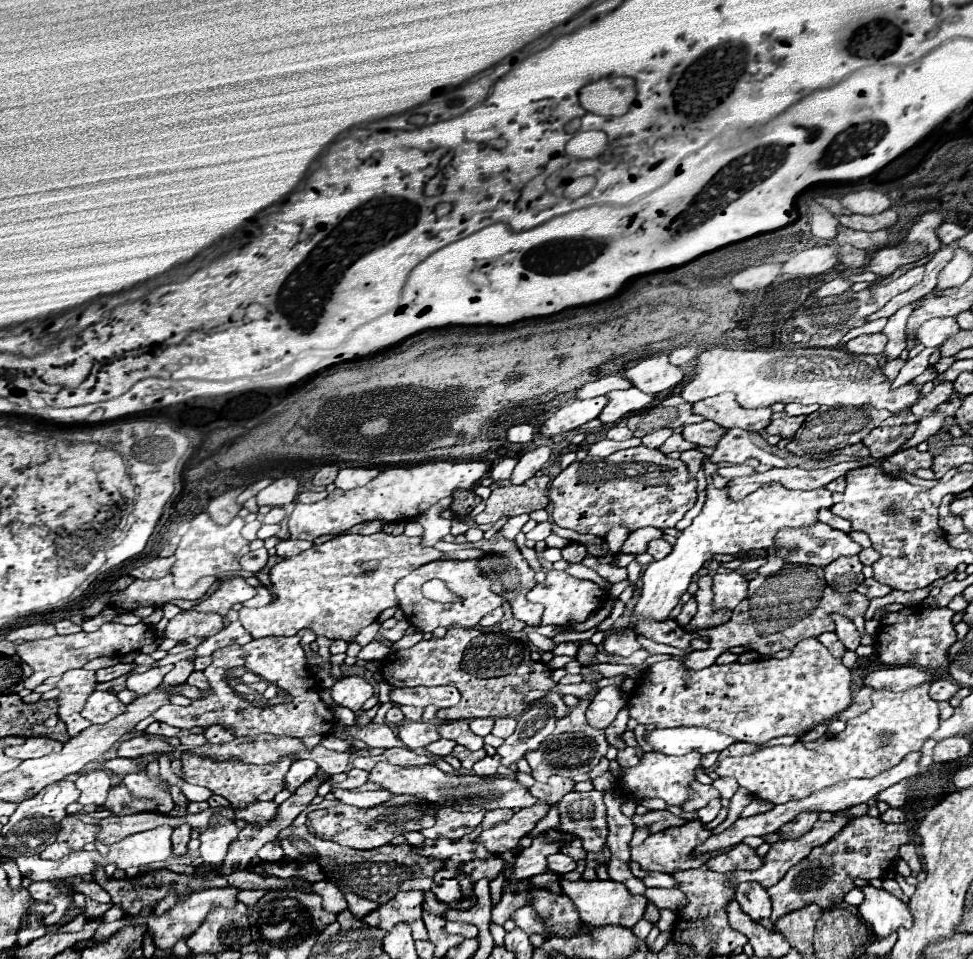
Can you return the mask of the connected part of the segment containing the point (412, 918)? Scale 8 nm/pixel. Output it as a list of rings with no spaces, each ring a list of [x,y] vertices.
[[[398,891],[392,901],[386,905],[380,905],[372,913],[368,913],[362,921],[370,927],[380,929],[392,929],[396,923],[406,923],[412,929],[414,939],[428,939],[428,933],[424,929],[422,921],[422,891]]]

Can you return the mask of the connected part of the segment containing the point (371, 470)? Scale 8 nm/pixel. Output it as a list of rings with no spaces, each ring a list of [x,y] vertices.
[[[344,467],[340,469],[334,485],[340,489],[356,489],[372,481],[380,473],[378,467]]]

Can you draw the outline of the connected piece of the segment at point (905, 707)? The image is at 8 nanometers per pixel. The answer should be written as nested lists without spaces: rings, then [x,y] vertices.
[[[930,683],[894,693],[872,693],[872,707],[846,721],[846,729],[836,737],[828,737],[818,749],[806,749],[802,743],[790,747],[766,747],[752,755],[728,757],[718,761],[720,777],[734,777],[740,787],[774,805],[792,799],[804,799],[814,791],[826,789],[838,781],[852,777],[876,777],[878,773],[898,765],[908,753],[920,751],[924,741],[938,729],[938,703],[928,695]]]

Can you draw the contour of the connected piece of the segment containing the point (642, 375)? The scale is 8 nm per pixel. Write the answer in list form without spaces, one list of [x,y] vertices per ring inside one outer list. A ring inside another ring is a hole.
[[[666,353],[642,359],[634,367],[626,369],[622,373],[624,379],[628,379],[634,387],[648,395],[656,395],[660,391],[672,389],[684,379],[684,371],[668,361]]]

